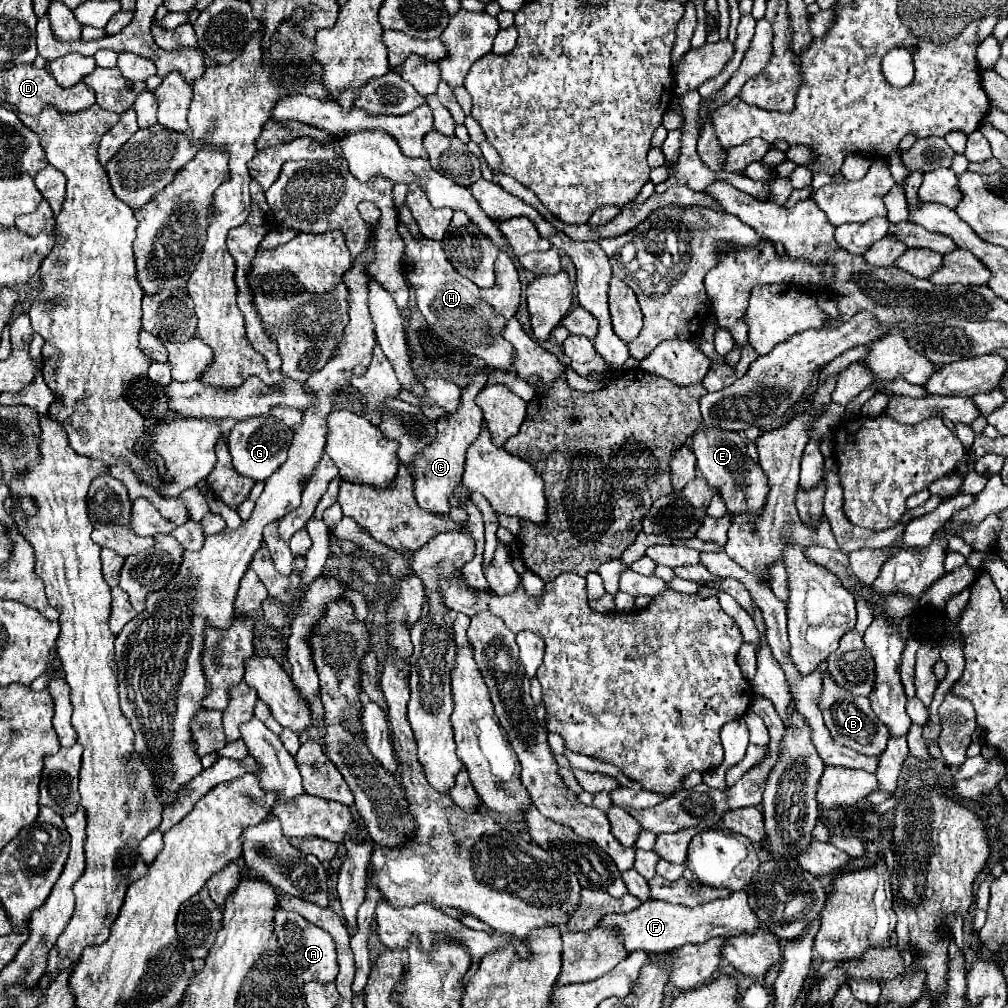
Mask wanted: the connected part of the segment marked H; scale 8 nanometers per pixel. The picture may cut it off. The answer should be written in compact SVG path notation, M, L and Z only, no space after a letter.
M403 224L399 232L405 240L405 278L415 288L417 304L429 326L449 344L473 352L473 356L483 358L489 366L499 370L509 370L513 364L513 346L501 336L505 318L501 318L489 304L479 298L479 288L461 276L445 258L441 242L437 240L413 240Z

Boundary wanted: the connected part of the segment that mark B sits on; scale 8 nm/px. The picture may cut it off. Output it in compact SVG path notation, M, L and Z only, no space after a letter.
M821 662L817 666L817 670L823 676L823 690L821 690L821 696L819 696L819 708L823 712L825 726L829 728L833 740L843 744L843 746L849 746L849 748L853 748L857 752L863 752L865 756L879 756L887 746L889 730L885 728L885 724L881 724L881 720L877 720L875 712L871 710L869 698L853 696L845 688L837 686L835 680L827 672L827 662Z

